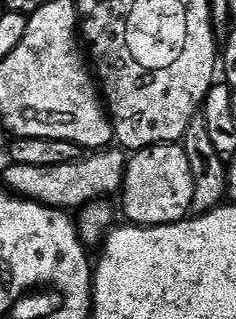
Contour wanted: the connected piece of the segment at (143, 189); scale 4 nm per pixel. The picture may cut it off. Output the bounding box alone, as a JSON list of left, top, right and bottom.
[122,145,194,226]

